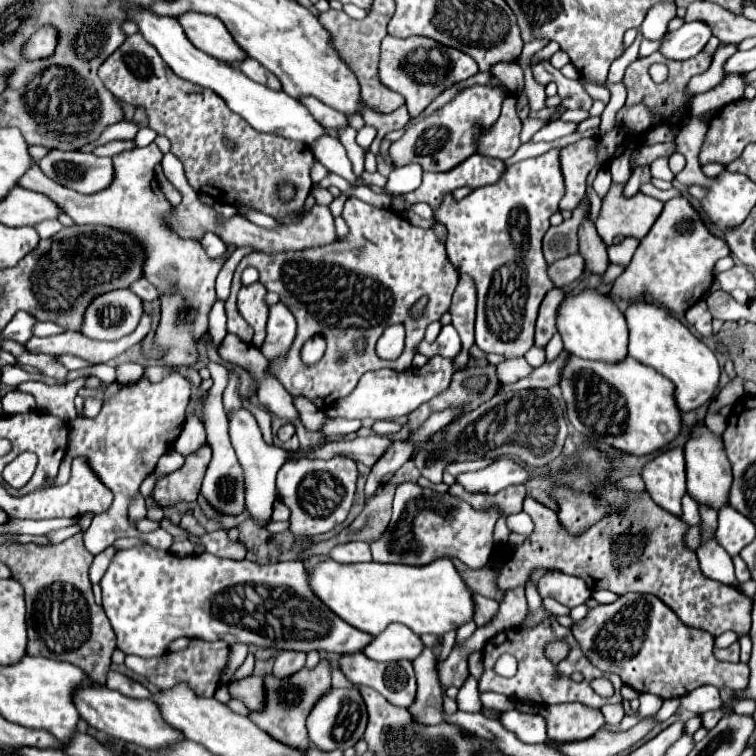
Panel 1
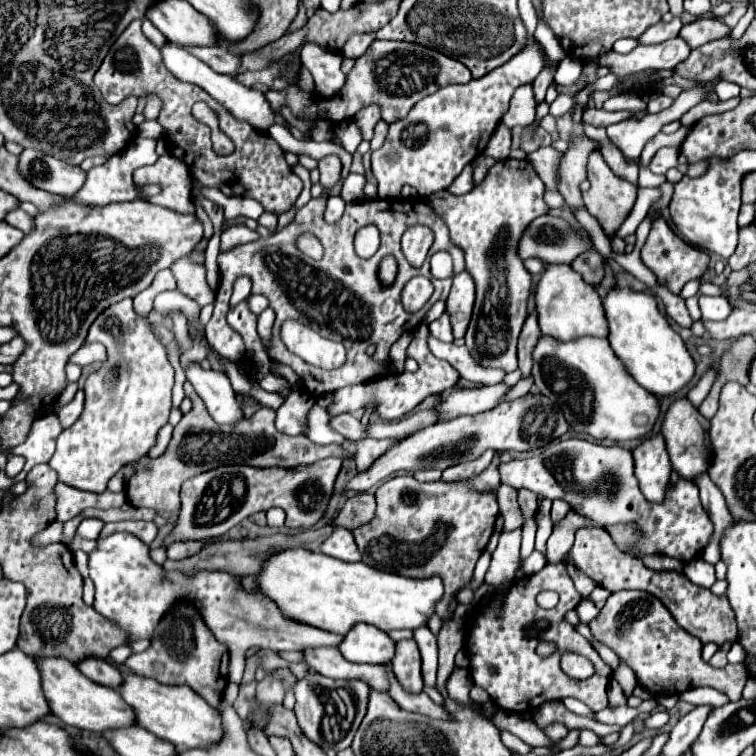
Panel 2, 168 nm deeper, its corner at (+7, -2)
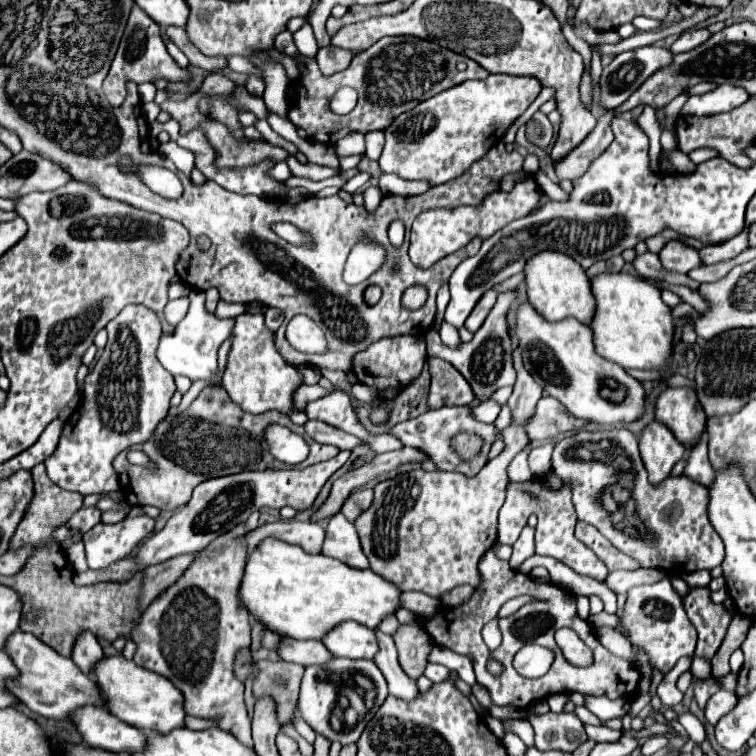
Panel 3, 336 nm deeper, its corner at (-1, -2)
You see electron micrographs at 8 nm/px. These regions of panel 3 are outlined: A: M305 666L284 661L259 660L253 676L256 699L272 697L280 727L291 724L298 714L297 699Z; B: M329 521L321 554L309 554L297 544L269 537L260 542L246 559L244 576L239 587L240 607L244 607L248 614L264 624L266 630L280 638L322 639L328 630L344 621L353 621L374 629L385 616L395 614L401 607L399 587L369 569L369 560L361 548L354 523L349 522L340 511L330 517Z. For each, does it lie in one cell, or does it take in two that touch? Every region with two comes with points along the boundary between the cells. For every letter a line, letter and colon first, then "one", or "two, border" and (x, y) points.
A: one
B: two, border (321, 554), (324, 553), (335, 557), (351, 567), (368, 569)

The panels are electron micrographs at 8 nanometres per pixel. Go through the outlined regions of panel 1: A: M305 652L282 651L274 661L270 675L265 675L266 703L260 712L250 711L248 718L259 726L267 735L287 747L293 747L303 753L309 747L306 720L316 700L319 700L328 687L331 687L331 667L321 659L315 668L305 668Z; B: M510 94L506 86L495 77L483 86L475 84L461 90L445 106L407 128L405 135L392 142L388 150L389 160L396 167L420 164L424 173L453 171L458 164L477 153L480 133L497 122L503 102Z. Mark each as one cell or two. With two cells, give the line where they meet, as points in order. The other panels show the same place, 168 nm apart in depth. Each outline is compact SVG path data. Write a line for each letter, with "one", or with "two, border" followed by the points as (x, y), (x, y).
A: two, border (304, 667), (283, 680), (269, 675)
B: one

